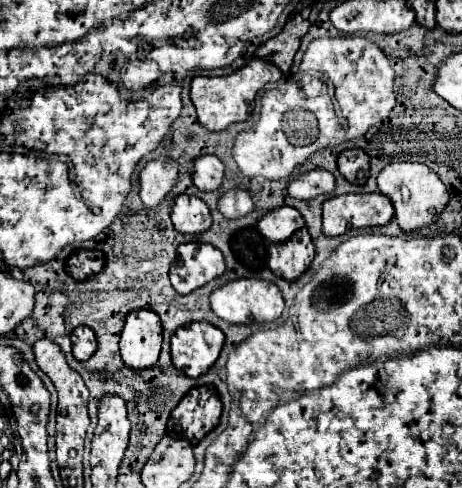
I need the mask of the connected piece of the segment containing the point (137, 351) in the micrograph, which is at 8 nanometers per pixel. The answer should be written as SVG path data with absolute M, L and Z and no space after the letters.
M150 309L128 313L120 339L120 353L128 367L142 371L158 361L162 343L162 321Z

